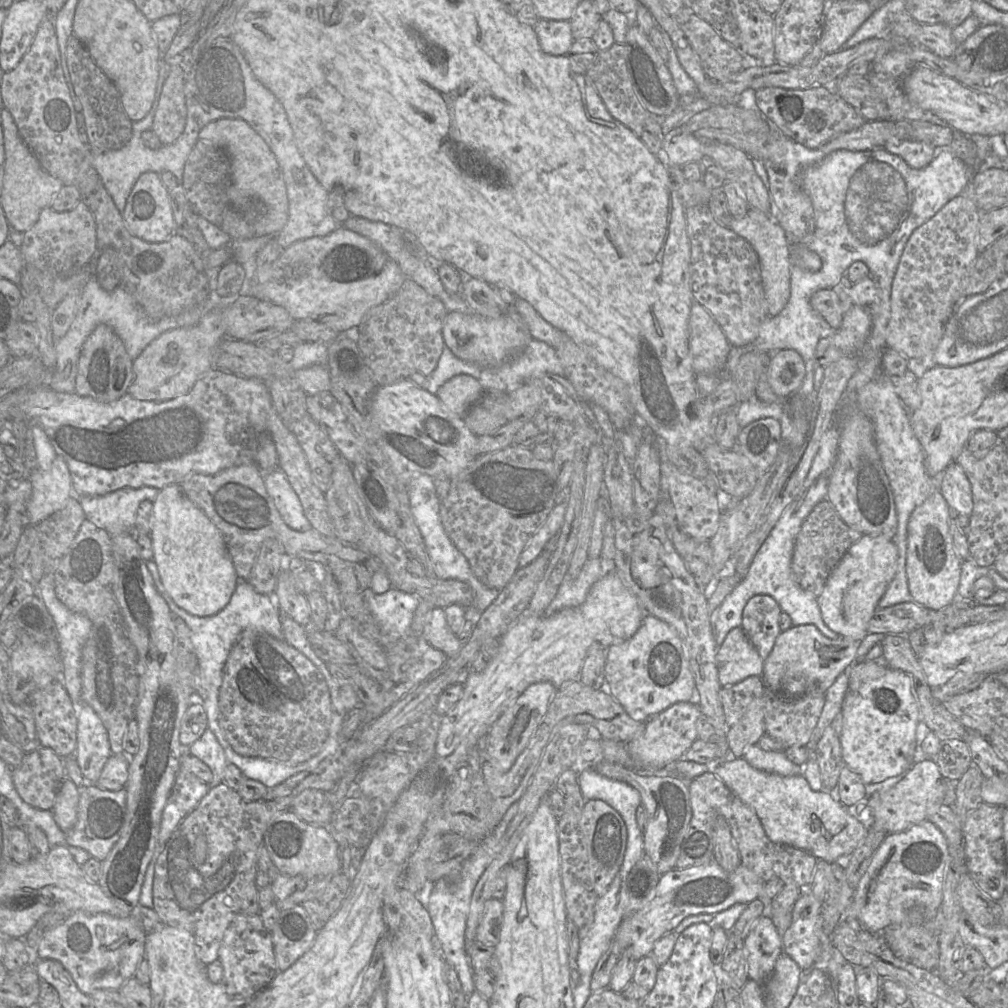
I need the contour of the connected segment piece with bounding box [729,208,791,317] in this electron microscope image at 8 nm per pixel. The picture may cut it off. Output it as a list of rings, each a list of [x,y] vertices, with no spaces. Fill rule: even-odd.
[[[749,208],[743,218],[733,219],[729,228],[748,241],[757,253],[768,317],[778,315],[786,306],[791,292],[791,246],[786,239],[784,230],[773,217],[753,208]]]

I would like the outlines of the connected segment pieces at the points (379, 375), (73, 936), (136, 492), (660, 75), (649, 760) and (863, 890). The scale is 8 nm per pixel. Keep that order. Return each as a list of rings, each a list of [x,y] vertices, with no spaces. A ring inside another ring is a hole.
[[[406,279],[390,299],[367,311],[356,327],[356,343],[378,386],[409,378],[414,372],[421,372],[426,376],[433,372],[445,345],[442,328],[447,313],[440,299],[427,293],[412,279]]]
[[[77,911],[62,924],[46,931],[37,947],[37,955],[40,959],[60,962],[84,994],[90,995],[97,989],[119,990],[128,979],[133,977],[139,962],[145,957],[146,935],[140,921],[134,916],[115,917],[107,913],[90,914]]]
[[[126,487],[109,492],[104,495],[85,495],[79,497],[86,518],[106,530],[110,536],[121,533],[133,532],[136,520],[136,511],[143,500],[154,501],[160,489],[155,487]]]
[[[634,22],[627,32],[626,45],[629,48],[629,72],[639,101],[654,118],[663,119],[670,116],[678,108],[680,96],[667,63],[657,53],[649,36],[643,33]]]
[[[688,701],[676,703],[649,718],[643,733],[626,743],[627,750],[636,766],[635,769],[671,770],[671,766],[681,759],[697,739],[697,721],[701,715],[699,706]]]
[[[929,820],[903,832],[887,834],[861,877],[845,917],[856,917],[865,929],[874,933],[881,933],[890,924],[906,921],[913,907],[922,908],[927,919],[934,918],[942,902],[949,863],[947,839]]]

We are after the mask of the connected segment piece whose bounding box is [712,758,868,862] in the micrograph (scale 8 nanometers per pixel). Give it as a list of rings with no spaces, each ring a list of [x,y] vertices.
[[[742,758],[720,760],[712,765],[714,774],[746,805],[751,807],[772,842],[789,845],[813,855],[818,860],[835,862],[841,856],[851,856],[867,837],[868,828],[852,816],[837,799],[836,791],[815,792],[801,776],[784,777],[753,768]]]

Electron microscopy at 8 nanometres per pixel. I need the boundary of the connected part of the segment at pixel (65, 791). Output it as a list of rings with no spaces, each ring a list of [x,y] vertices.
[[[66,777],[51,810],[55,822],[63,832],[71,830],[77,821],[79,799],[80,788]]]

